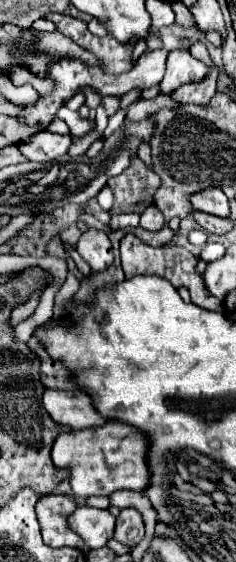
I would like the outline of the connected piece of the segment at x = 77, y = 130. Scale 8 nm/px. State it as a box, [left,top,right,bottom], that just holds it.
[56,106,95,137]

